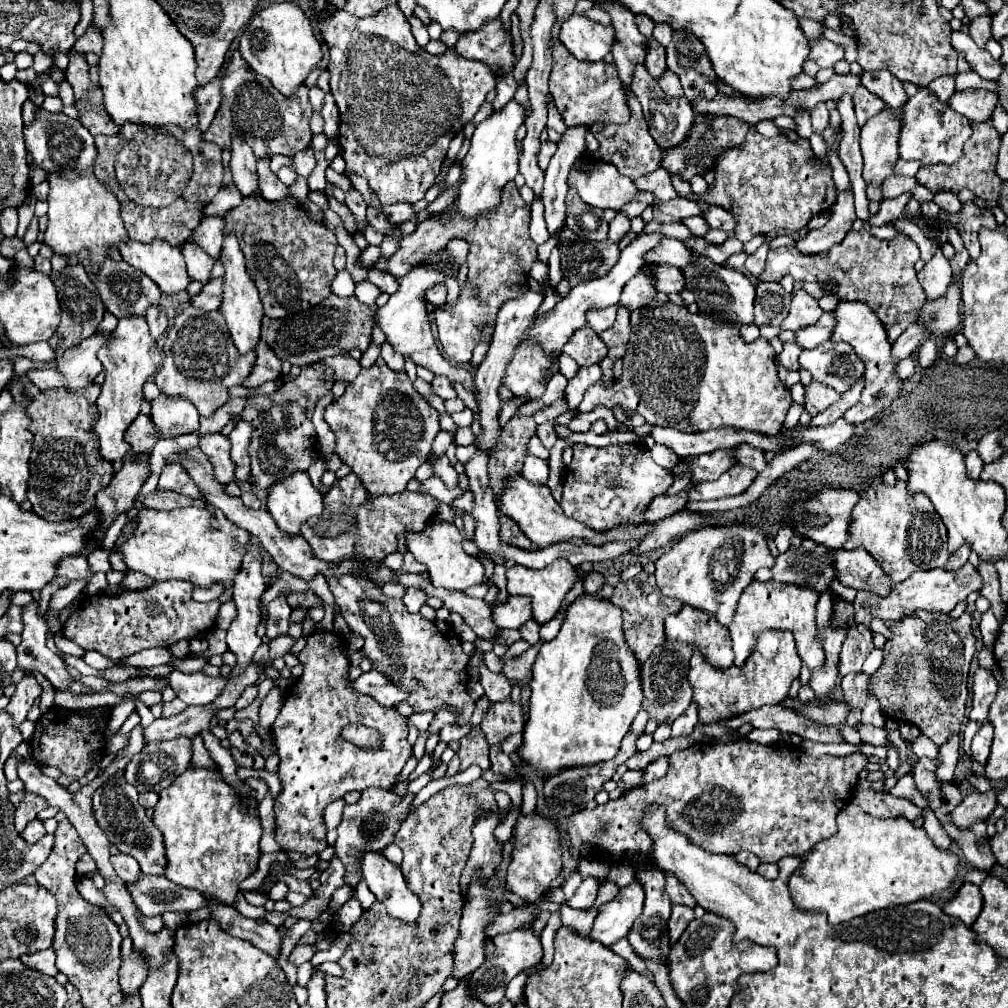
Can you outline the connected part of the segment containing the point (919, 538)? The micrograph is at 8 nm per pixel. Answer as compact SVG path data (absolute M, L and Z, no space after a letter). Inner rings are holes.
M898 480L894 486L878 484L860 494L860 502L852 512L850 540L844 544L844 548L866 548L876 556L886 574L895 583L899 583L918 569L944 568L950 558L946 540L944 522L940 522L940 516L936 514L932 502L924 494L908 492L906 482ZM912 548L928 548L928 563L913 562L910 554L920 552Z

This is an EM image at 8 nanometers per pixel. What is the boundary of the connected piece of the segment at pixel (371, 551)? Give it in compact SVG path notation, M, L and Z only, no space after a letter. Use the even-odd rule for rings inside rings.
M348 474L334 482L324 496L324 512L318 520L310 518L302 526L302 536L312 546L316 558L328 562L340 562L348 558L368 558L382 562L388 554L398 550L398 534L400 532L420 532L426 522L436 514L438 500L424 492L408 492L394 494L388 498L382 494L380 498L372 498L368 502L368 494L364 494L364 486L360 486L360 478L356 474Z

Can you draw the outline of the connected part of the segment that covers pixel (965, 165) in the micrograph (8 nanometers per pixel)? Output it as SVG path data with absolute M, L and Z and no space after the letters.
M984 120L984 122L972 122L972 136L968 138L968 142L964 144L964 154L960 160L956 160L954 164L936 164L936 166L922 166L916 174L916 178L928 186L928 190L932 194L942 192L952 192L958 194L962 188L968 188L974 192L974 196L988 200L988 202L996 202L1000 198L1000 188L1002 188L1002 180L998 178L994 166L996 166L996 156L998 156L998 146L1000 146L1000 134L998 130L992 126L992 120Z

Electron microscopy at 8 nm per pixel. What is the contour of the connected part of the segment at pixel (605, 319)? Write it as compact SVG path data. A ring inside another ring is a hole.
M608 306L608 308L602 308L602 310L590 310L588 312L588 324L600 334L600 332L614 326L616 312L618 312L618 306Z

